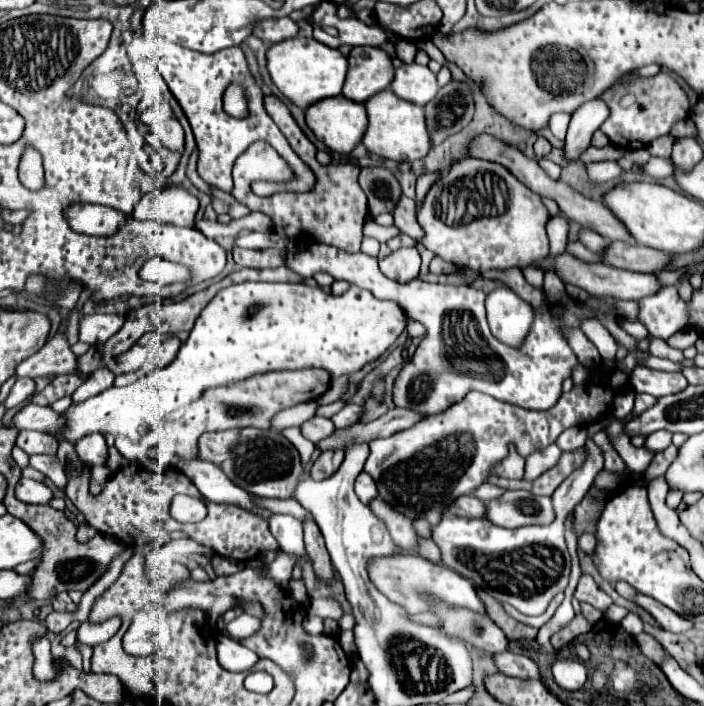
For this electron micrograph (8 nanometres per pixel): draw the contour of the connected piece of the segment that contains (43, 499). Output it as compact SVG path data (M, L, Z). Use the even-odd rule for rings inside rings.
M22 477L18 481L18 493L16 493L18 501L22 503L34 503L34 505L46 505L52 499L52 491L34 479L26 479Z

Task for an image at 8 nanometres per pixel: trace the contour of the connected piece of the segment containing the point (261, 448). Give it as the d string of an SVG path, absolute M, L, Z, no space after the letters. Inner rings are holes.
M216 431L204 433L198 439L198 459L216 463L232 483L258 497L290 497L302 477L302 463L298 451L278 431Z

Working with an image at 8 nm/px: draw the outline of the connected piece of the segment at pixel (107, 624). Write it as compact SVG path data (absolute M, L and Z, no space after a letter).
M108 619L100 625L92 625L92 623L82 623L76 631L76 641L84 643L84 645L96 645L102 641L108 641L112 635L116 635L116 631L122 625L121 619Z

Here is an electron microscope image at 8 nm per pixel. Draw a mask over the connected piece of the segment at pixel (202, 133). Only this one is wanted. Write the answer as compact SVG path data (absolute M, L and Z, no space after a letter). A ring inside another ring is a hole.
M156 37L156 41L152 41L152 43L148 43L148 47L152 47L150 53L156 53L156 59L170 59L170 91L178 99L180 107L184 109L184 113L192 125L196 145L198 145L198 175L206 183L230 193L234 161L238 159L238 155L244 149L250 147L250 143L262 139L262 141L272 143L272 147L290 163L292 171L296 171L296 179L292 179L292 183L288 183L290 193L306 193L306 191L314 189L316 177L314 177L312 169L292 151L292 147L288 145L286 137L280 133L276 123L266 115L264 103L262 103L264 95L262 95L260 87L254 83L254 79L246 67L246 57L240 47L222 49L214 55L206 55L206 53L196 53L196 51L184 49L180 45L168 43L166 39L160 39L160 37ZM230 83L238 83L246 93L250 113L244 119L234 119L222 109L222 97Z

